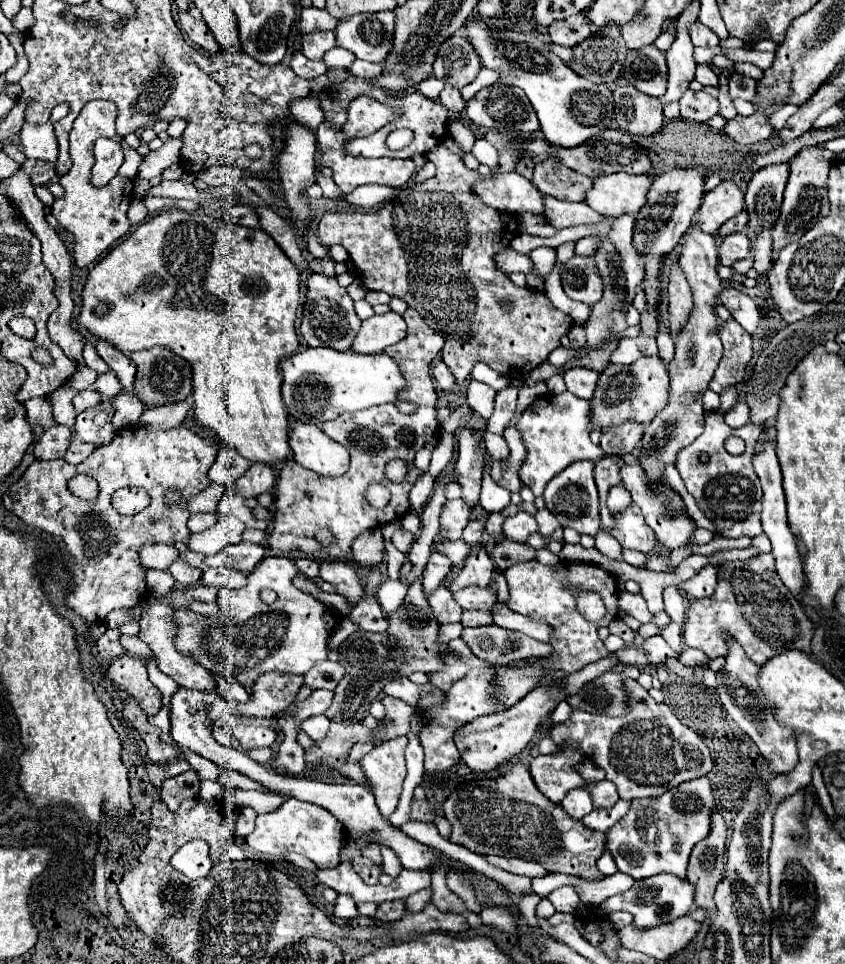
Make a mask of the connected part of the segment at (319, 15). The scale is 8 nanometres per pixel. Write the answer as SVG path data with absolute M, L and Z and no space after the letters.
M308 7L308 9L302 9L302 15L300 15L300 31L302 31L302 33L336 29L338 23L340 23L340 19L332 17L326 9Z

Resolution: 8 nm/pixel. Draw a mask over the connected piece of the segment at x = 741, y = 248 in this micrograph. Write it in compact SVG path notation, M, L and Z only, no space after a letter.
M732 233L728 235L720 245L720 263L726 267L732 267L736 261L746 259L750 253L750 241L744 233Z

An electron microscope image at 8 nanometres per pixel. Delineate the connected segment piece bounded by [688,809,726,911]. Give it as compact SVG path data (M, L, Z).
M718 809L710 815L710 833L696 843L690 853L688 879L696 885L696 905L702 909L714 909L714 891L722 879L724 867L724 843L726 843L726 823Z

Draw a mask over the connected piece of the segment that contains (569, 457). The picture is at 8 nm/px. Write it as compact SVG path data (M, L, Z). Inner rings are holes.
M564 391L560 395L546 393L538 397L520 417L518 429L522 433L522 439L528 449L528 457L522 465L522 471L518 473L522 483L532 489L536 497L544 493L546 483L558 475L568 463L572 461L596 461L604 457L604 451L600 445L590 441L592 431L592 409L590 403L584 399L574 397L572 393Z

